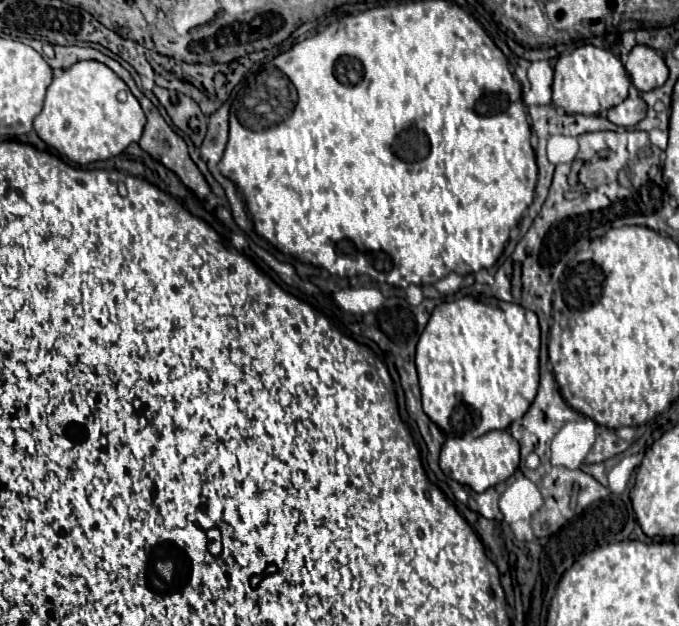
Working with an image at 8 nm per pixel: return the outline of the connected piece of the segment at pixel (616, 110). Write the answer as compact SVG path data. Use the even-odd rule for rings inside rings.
M636 96L636 98L626 98L622 104L614 106L608 110L608 120L616 126L622 126L622 128L632 128L636 126L640 120L644 120L646 116L646 102Z

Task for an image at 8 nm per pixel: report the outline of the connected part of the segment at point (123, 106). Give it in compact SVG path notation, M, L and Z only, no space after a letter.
M78 62L68 70L54 76L52 84L46 90L46 100L42 112L34 118L36 134L52 148L56 148L62 156L66 156L74 164L90 164L98 160L108 160L124 152L132 142L138 142L146 124L146 116L132 96L128 86L104 64L100 62Z

